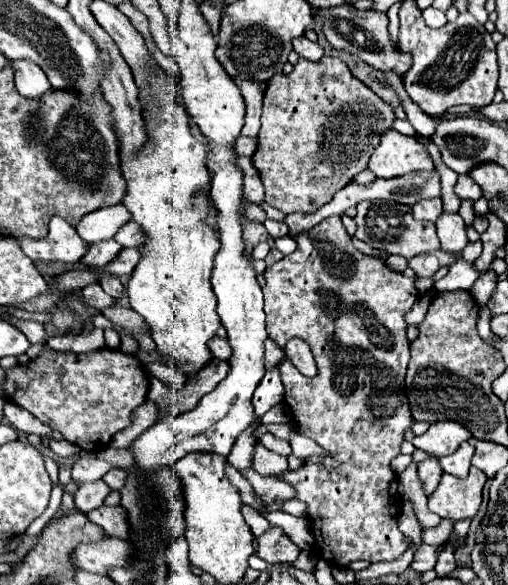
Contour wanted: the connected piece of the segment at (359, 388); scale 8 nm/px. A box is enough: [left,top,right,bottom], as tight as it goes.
[262,216,418,568]

